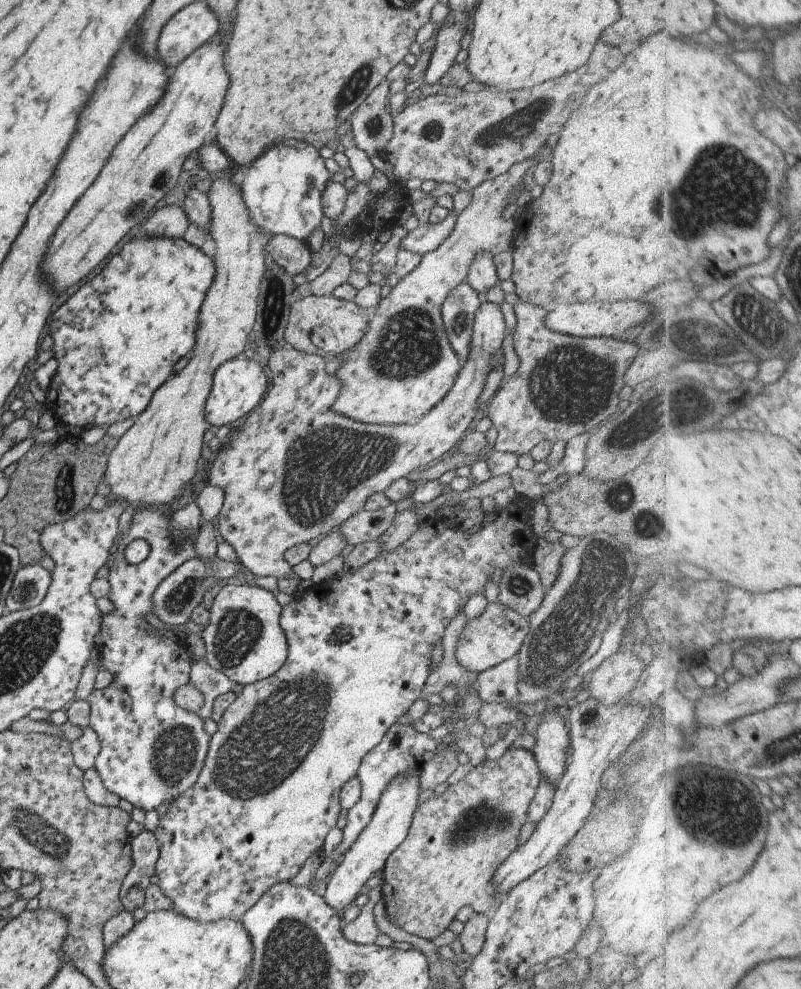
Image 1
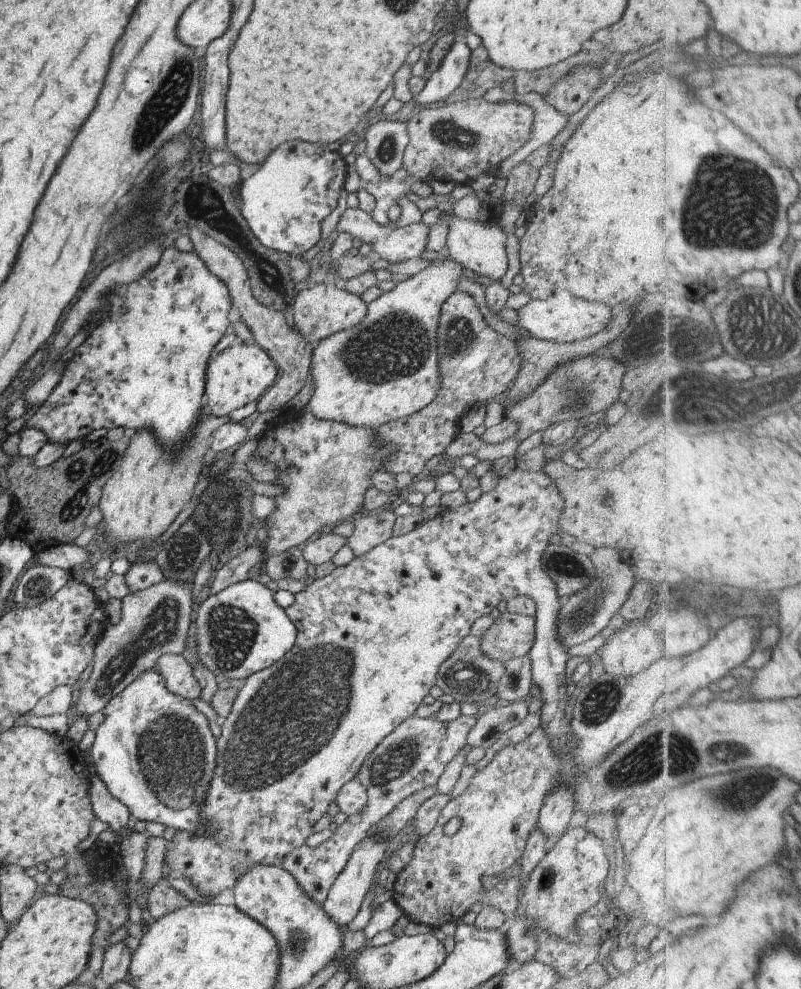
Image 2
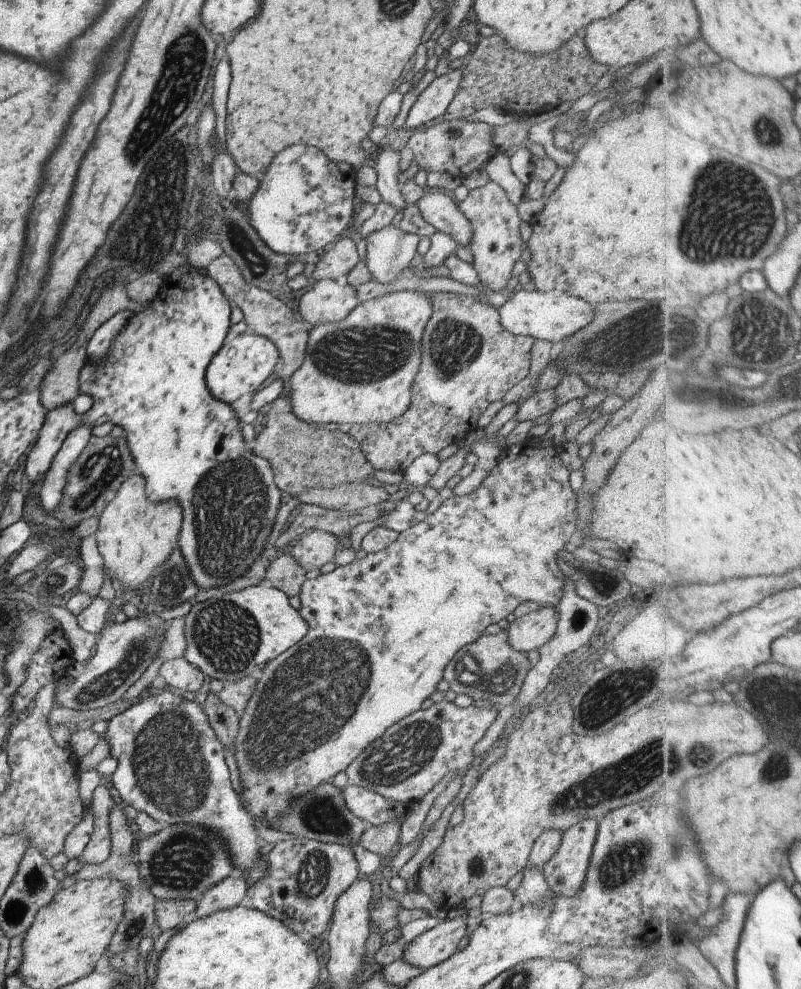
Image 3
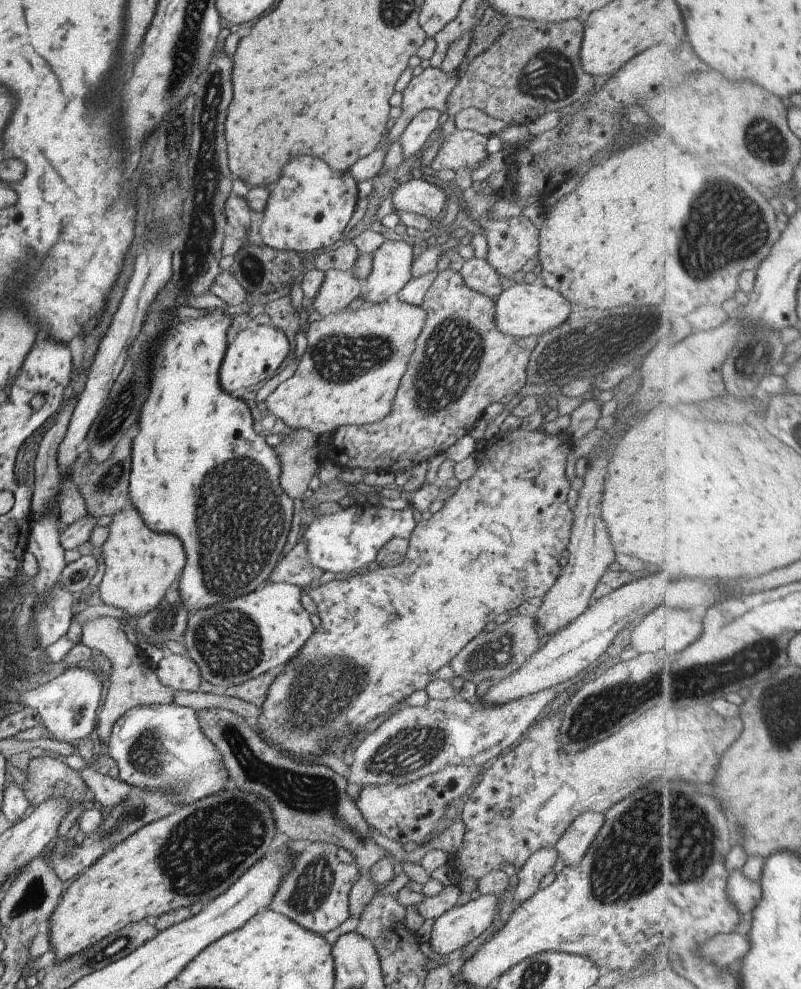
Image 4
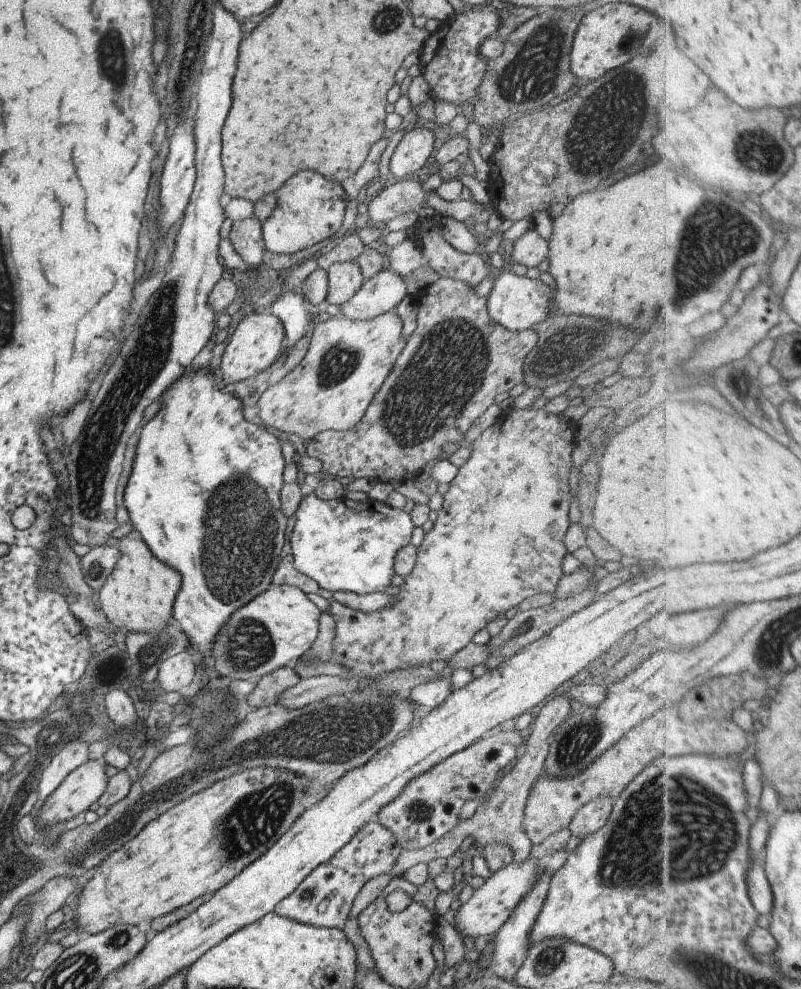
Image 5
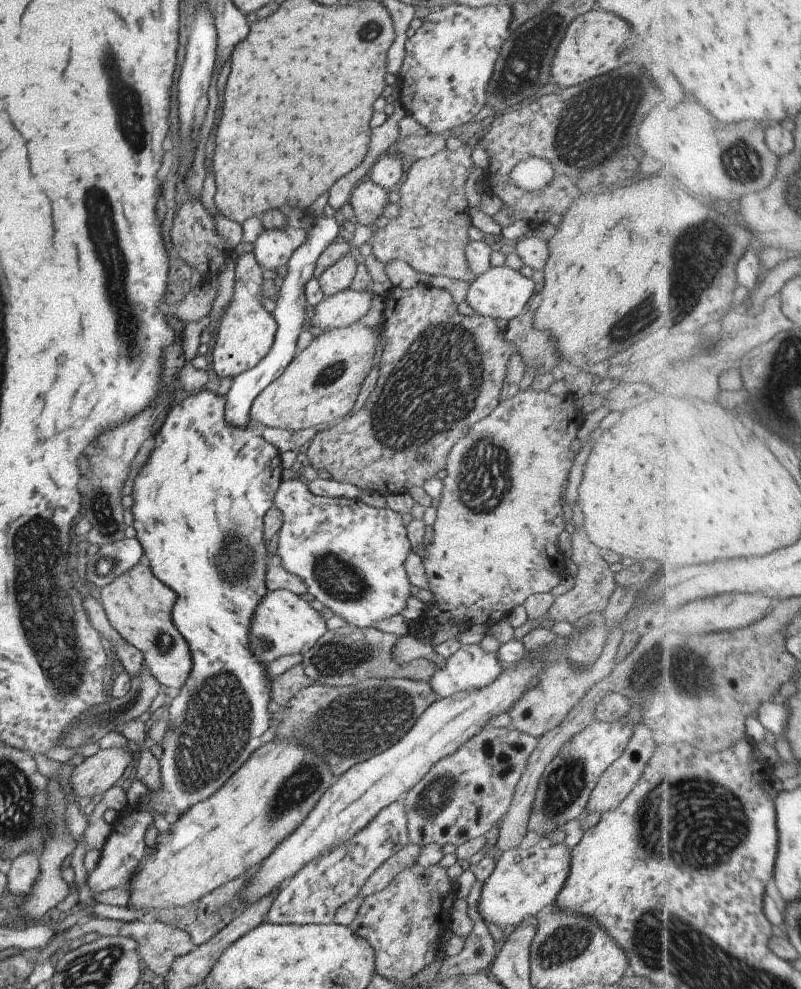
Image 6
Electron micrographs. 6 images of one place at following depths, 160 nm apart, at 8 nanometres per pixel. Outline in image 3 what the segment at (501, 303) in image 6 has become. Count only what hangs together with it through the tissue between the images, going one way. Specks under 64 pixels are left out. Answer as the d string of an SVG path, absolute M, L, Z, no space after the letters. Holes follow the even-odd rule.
M534 288L510 292L505 302L496 311L501 328L507 330L509 334L550 343L556 343L571 336L573 332L581 330L593 320L593 306L589 302L577 296L567 296L563 291L537 291Z

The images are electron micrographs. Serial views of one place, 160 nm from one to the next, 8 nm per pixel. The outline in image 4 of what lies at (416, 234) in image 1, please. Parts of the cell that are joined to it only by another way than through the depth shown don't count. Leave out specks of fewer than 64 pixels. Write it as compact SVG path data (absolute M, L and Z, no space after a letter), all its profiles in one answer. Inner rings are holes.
M384 240L371 254L371 270L358 295L365 304L381 304L398 295L409 282L413 252L409 243Z

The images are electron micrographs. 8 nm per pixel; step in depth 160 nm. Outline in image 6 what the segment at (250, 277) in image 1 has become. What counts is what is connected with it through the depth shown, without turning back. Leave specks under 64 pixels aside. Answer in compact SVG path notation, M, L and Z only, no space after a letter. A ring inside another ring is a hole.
M145 558L99 590L99 600L109 625L142 653L143 664L161 688L180 690L192 668L190 651L175 629L170 615L176 596L149 569Z

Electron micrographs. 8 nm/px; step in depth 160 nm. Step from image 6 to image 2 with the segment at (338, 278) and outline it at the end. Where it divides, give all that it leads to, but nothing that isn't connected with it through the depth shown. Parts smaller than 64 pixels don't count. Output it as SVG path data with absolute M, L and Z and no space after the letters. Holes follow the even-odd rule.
M318 282L309 289L300 290L292 304L292 328L308 343L316 344L339 331L351 328L362 321L366 315L366 304L361 297L347 292L340 284Z

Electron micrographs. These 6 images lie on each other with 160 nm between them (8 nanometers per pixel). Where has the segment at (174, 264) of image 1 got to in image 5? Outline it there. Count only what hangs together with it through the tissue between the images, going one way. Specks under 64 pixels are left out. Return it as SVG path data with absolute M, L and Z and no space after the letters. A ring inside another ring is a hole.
M205 367L199 368L199 370L189 369L181 378L177 378L177 382L173 386L169 386L161 394L161 408L139 432L133 468L131 468L124 487L122 502L122 506L127 509L132 531L141 538L141 542L147 546L149 552L153 554L153 558L163 562L163 566L171 566L173 572L181 574L181 588L179 588L173 602L172 619L178 624L181 632L185 634L188 644L200 653L201 660L207 660L209 650L211 650L217 634L221 634L221 628L225 626L225 622L229 620L231 614L241 606L245 606L247 602L251 602L253 598L262 594L271 585L274 571L281 559L279 553L285 544L284 532L287 525L287 519L281 514L281 508L279 508L280 489L284 484L282 481L284 461L281 455L280 442L273 434L269 434L265 428L261 427L257 421L247 422L243 417L243 412L241 412L242 402L233 394L223 394L219 390L219 384L218 371L211 374Z

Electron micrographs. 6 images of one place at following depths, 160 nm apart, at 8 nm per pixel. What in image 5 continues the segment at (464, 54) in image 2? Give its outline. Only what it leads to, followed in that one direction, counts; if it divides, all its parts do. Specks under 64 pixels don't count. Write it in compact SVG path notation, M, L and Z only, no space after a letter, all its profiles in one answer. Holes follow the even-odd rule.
M427 128L405 130L403 137L389 158L389 179L398 181L409 178L410 174L430 161L430 154L437 133L427 130Z

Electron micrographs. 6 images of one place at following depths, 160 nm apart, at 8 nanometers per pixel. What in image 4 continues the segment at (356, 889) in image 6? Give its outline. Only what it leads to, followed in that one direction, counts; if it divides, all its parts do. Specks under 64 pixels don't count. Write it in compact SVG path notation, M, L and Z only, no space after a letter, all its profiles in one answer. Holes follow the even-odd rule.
M304 842L296 847L297 860L277 886L268 909L293 920L314 934L327 934L348 918L348 896L351 886L359 880L359 868L353 854L337 844Z

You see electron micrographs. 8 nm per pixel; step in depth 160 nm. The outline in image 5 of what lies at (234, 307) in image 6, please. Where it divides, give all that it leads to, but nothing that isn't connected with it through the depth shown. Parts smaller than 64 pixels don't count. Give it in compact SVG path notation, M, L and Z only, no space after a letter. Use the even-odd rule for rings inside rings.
M249 216L244 220L233 221L229 230L229 241L243 269L256 270L263 256L260 222ZM269 312L249 314L243 318L235 327L233 335L229 338L221 355L218 369L220 382L235 384L241 380L253 378L253 376L261 374L263 370L270 368L280 357L283 336L285 334L281 322Z

